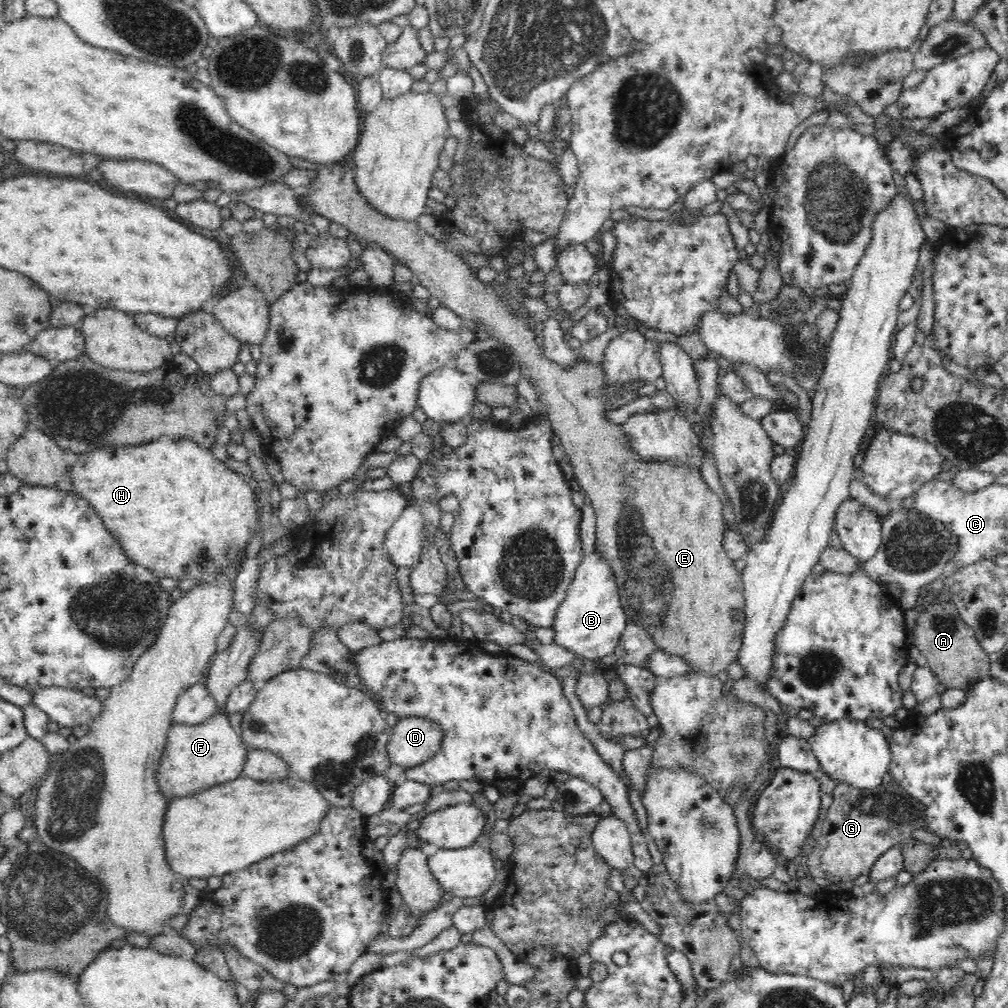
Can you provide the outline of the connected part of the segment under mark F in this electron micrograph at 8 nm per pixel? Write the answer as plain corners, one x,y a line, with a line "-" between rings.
219,712
202,725
174,723
167,734
167,743
156,776
157,786
167,804
174,798
187,798
208,791
241,777
247,754
246,744
230,725
224,712

